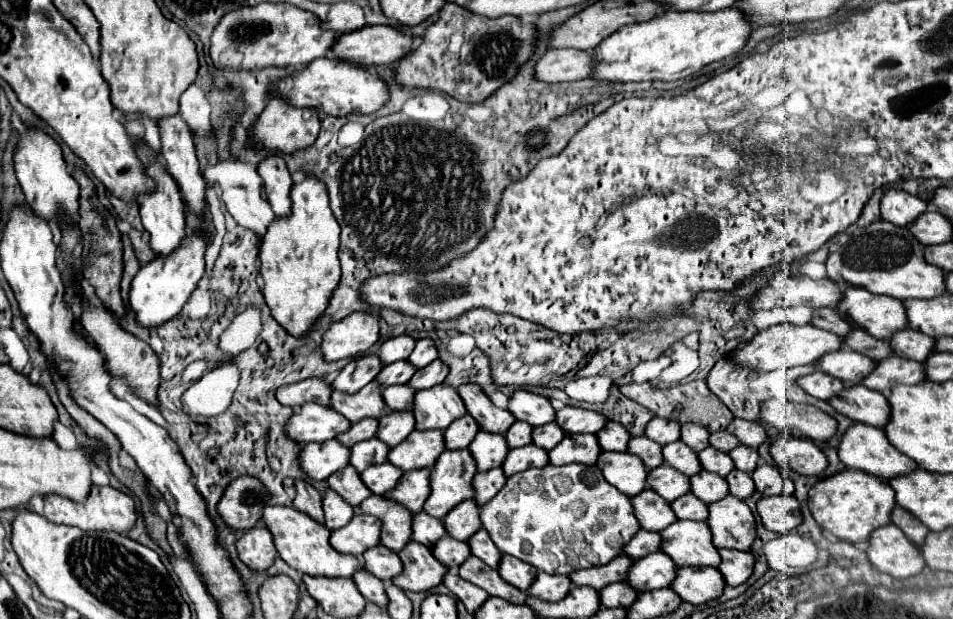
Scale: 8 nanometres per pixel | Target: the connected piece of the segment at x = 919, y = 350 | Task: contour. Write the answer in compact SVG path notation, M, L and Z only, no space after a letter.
M902 329L896 335L892 335L888 343L892 345L892 351L896 355L922 363L932 353L934 339L924 335L924 333L920 333L920 331L916 333L912 329Z

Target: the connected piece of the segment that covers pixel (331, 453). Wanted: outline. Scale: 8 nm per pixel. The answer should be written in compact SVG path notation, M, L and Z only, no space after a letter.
M336 439L328 443L306 443L300 449L298 461L300 469L314 481L328 479L334 471L340 471L348 465L348 447L342 447Z

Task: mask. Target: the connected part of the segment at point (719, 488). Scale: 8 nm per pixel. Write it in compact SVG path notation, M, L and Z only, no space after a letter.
M700 471L698 475L690 477L690 493L704 503L714 503L728 495L728 483L720 475Z

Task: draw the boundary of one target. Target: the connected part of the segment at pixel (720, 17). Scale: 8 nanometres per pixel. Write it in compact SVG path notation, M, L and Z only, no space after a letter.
M738 7L720 11L668 9L648 23L636 23L612 33L594 49L596 79L606 81L674 81L700 71L712 61L738 53L750 39L752 23Z

